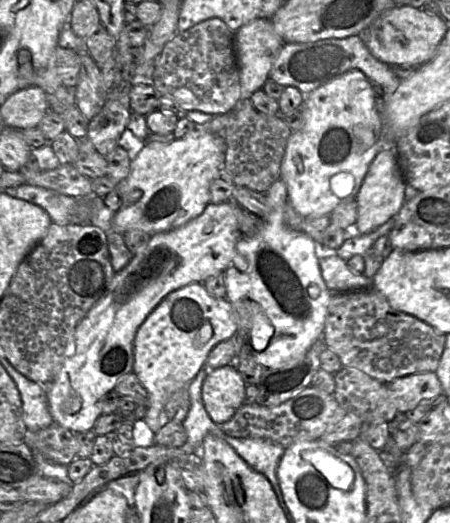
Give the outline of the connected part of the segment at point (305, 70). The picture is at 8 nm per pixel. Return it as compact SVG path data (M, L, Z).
M358 35L316 42L285 43L273 61L269 79L283 87L296 87L304 95L308 95L321 85L352 70L363 72L371 83L378 83L382 86L384 94L382 98L377 99L377 108L383 118L384 106L398 88L401 79L396 76L390 65L378 60L370 53Z

